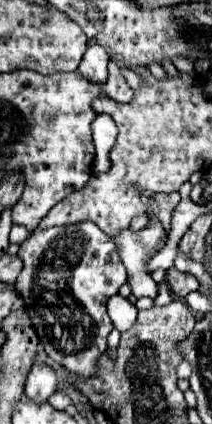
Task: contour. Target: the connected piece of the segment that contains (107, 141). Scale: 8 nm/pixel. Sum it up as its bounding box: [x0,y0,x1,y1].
[92,114,116,172]

